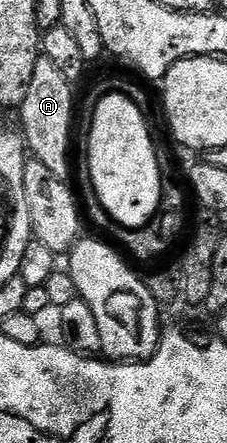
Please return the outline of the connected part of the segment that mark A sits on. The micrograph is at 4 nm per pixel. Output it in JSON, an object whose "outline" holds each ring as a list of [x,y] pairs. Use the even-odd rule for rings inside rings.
{"outline":[[[39,54],[36,69],[32,69],[32,81],[24,97],[21,134],[24,136],[29,154],[39,159],[56,177],[69,180],[70,176],[70,126],[74,123],[75,88],[64,78],[64,73],[48,57]]]}

